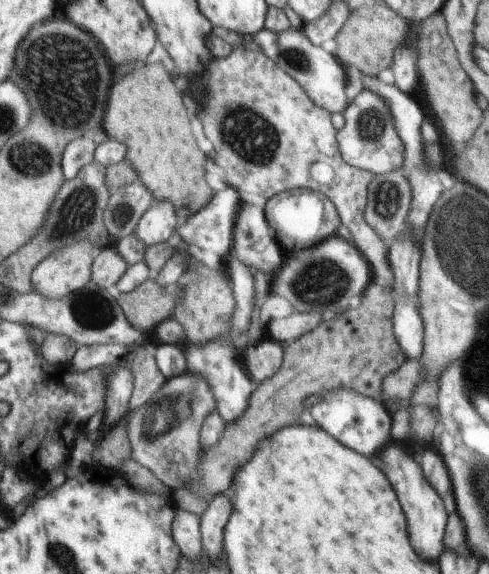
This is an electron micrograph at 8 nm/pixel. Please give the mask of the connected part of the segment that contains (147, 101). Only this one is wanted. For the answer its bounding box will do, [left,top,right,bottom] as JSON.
[102,64,214,223]

